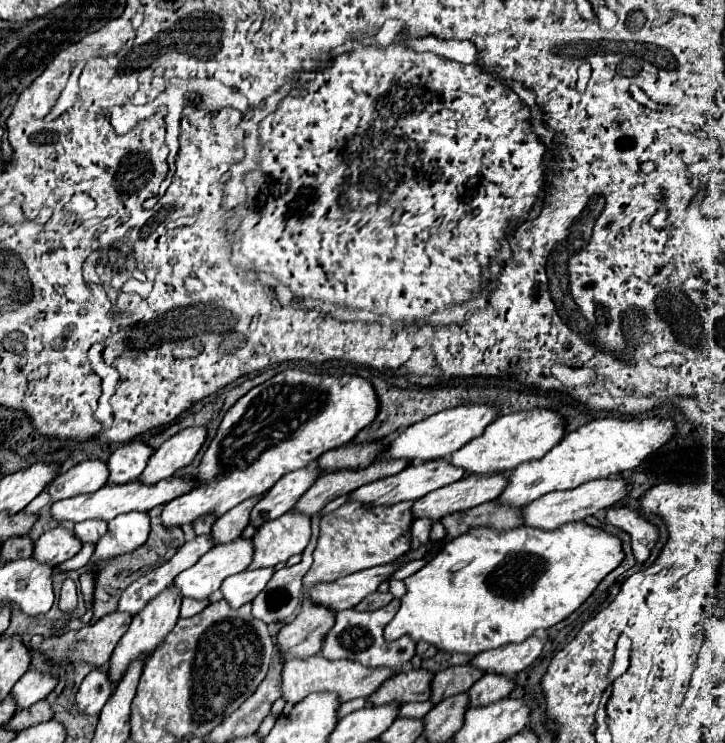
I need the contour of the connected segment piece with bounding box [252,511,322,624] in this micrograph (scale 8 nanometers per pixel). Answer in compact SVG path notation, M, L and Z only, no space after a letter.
M321 511L311 518L312 535L306 550L302 552L302 560L298 564L294 564L294 566L284 566L280 570L276 570L274 576L270 578L270 582L266 584L266 588L252 600L252 616L254 618L258 618L258 620L262 620L266 624L272 624L272 622L284 624L294 614L294 610L300 606L300 602L302 602L302 578L304 578L304 574L308 572L308 568L312 564L312 550L317 544L321 519Z

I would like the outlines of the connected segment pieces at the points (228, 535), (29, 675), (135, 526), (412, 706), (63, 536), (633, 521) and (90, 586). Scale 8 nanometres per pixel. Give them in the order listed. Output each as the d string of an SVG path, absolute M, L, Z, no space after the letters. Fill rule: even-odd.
M250 498L242 504L238 504L236 508L232 508L230 512L226 512L224 516L220 516L214 522L212 532L210 532L210 536L214 538L214 544L228 544L228 542L236 540L240 536L240 532L248 526L248 514L258 500L260 498Z
M28 670L12 688L10 696L14 698L18 710L30 708L32 704L44 700L56 686L56 680L52 676Z
M128 512L120 514L108 522L108 532L96 542L92 560L100 564L104 560L112 560L126 552L136 550L146 542L150 532L150 518L146 512Z
M430 700L424 702L406 703L403 704L398 712L399 718L422 718L432 708L434 704Z
M54 528L44 532L38 540L34 540L34 550L32 556L36 562L50 562L52 566L72 558L82 544L74 538L72 530L64 528Z
M612 508L606 512L606 522L630 536L636 562L642 564L650 556L650 550L658 540L658 530L652 524L648 524L638 512L628 508Z
M82 574L80 578L80 592L84 594L84 600L88 602L90 606L90 598L92 598L92 590L94 590L94 574Z

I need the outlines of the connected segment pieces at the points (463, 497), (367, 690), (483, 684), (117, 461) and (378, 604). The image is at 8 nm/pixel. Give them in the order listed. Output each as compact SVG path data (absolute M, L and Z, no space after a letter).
M506 474L468 476L418 498L412 504L412 516L438 522L448 514L462 512L484 502L492 502L504 490L504 486Z
M320 654L308 660L286 660L282 668L282 698L290 704L304 700L312 692L336 692L340 702L348 702L354 698L368 698L390 676L392 670L372 670L352 660L330 662Z
M484 674L470 690L468 690L468 708L494 704L506 698L514 688L514 680L498 674Z
M130 442L116 448L108 458L108 484L126 484L136 480L146 468L146 462L152 452L154 450L144 442Z
M374 592L374 594L370 594L370 596L366 596L360 604L356 604L354 606L354 610L358 610L358 612L368 612L368 610L380 610L380 608L384 608L386 604L390 604L392 602L392 594L390 592L386 592L386 594L382 594L382 592Z

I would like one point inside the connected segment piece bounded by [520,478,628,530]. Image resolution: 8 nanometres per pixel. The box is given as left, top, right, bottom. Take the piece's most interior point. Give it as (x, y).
(552, 510)

